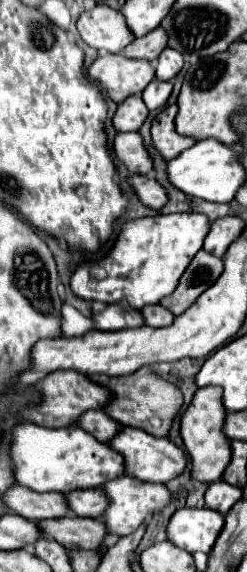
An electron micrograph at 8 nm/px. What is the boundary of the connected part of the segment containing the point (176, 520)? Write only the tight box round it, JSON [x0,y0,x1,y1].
[167,509,223,553]

